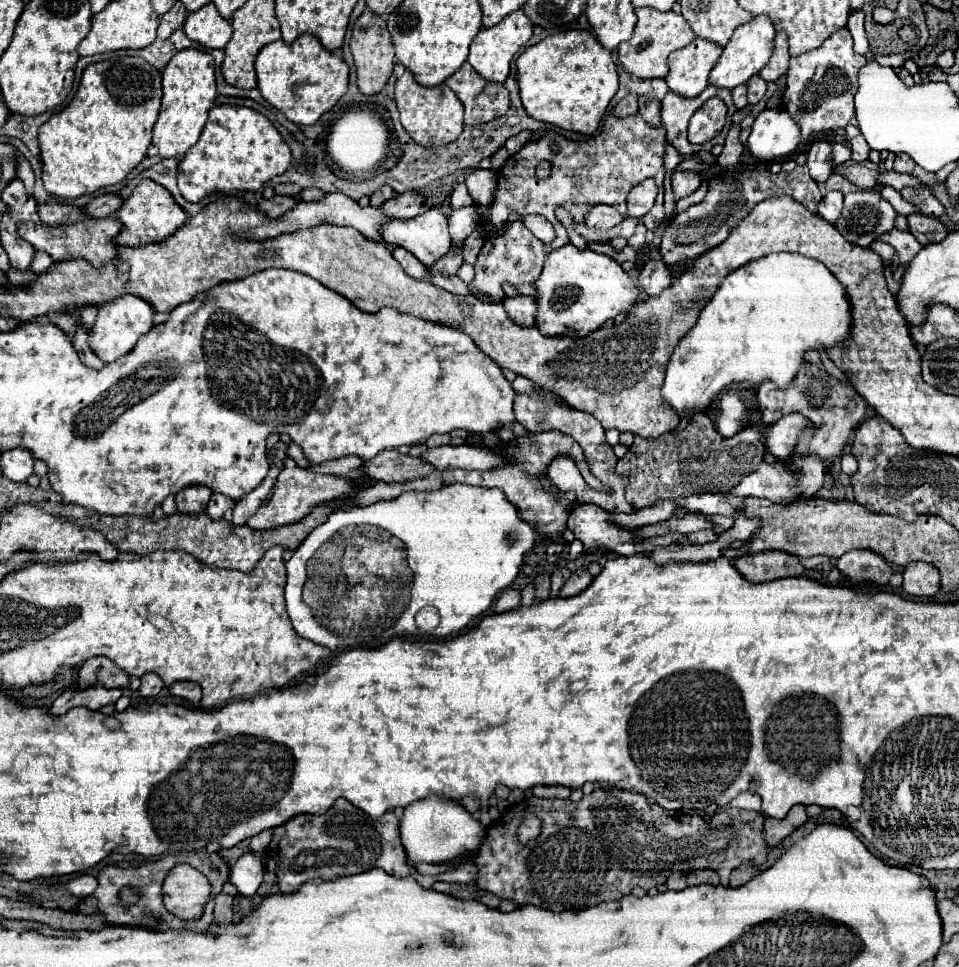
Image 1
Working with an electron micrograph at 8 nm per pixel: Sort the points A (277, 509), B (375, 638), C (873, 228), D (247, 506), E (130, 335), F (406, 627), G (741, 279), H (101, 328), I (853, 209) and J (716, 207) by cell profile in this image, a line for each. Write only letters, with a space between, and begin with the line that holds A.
A
B F
C I
D
E H
G
J

